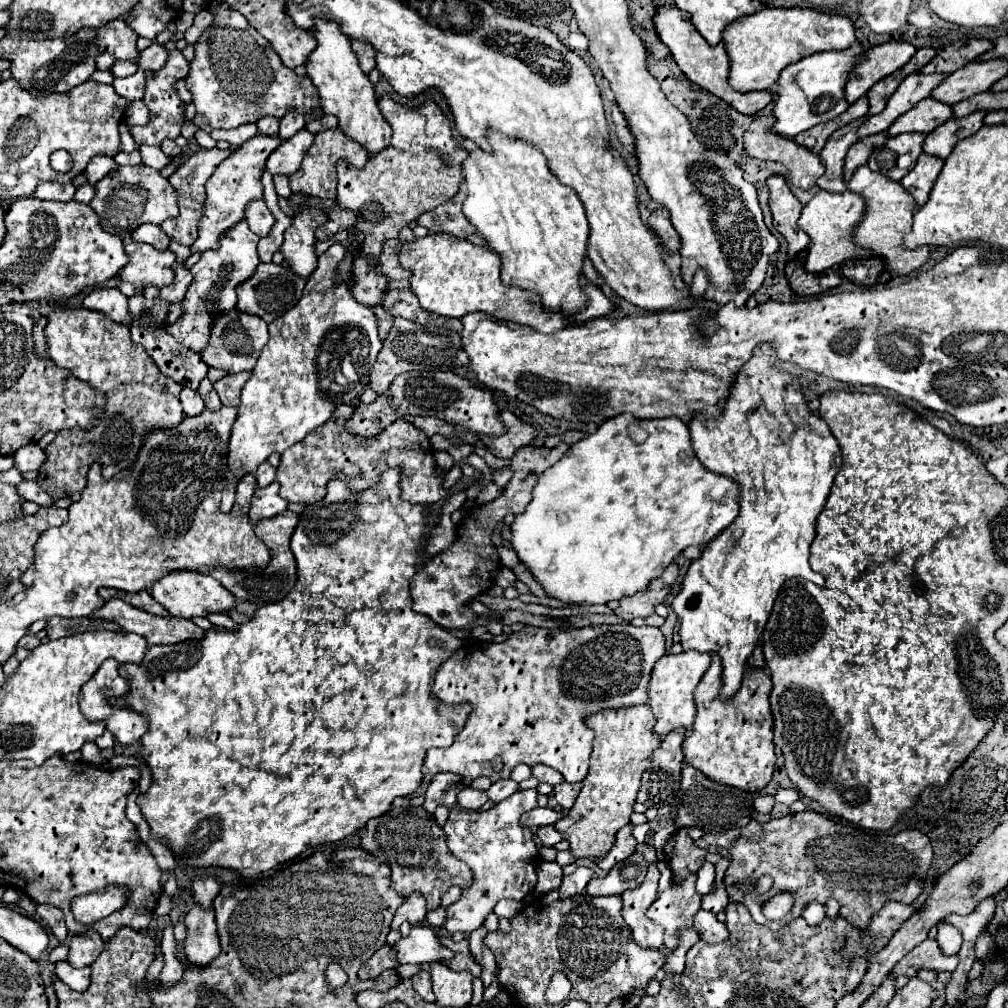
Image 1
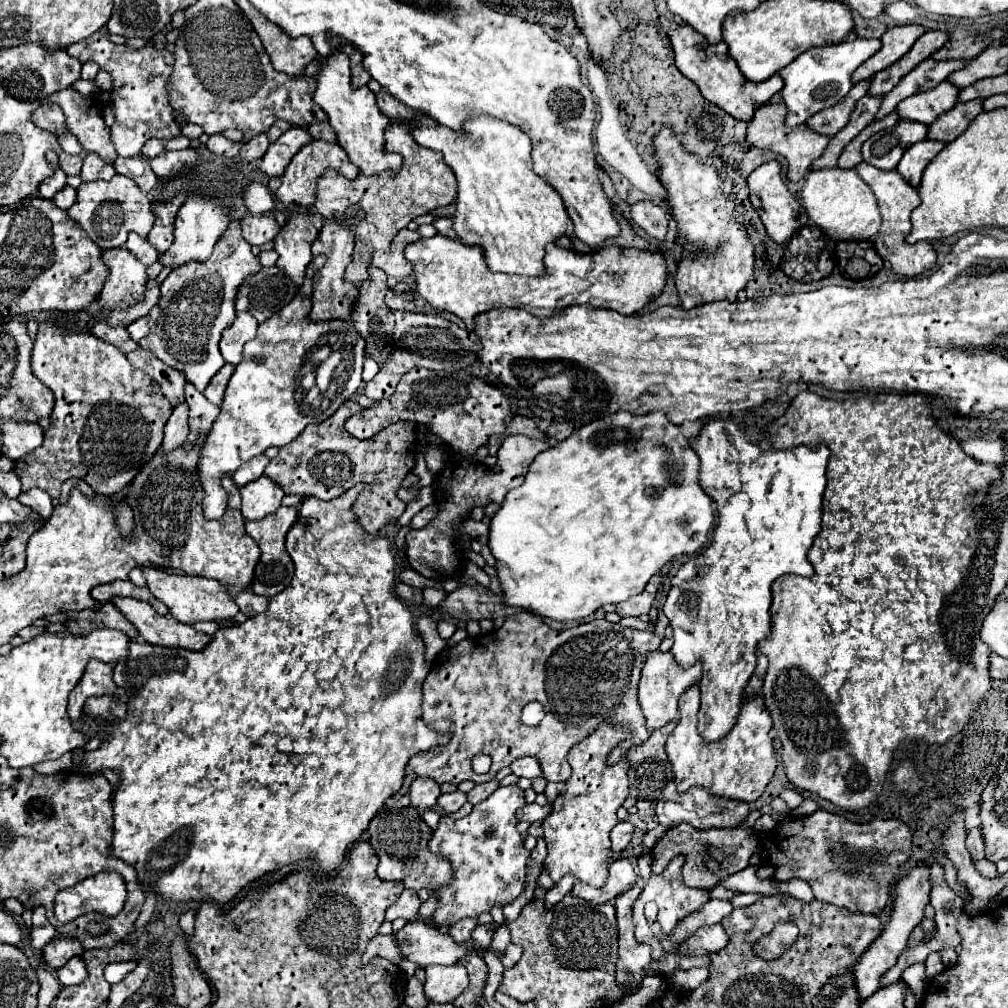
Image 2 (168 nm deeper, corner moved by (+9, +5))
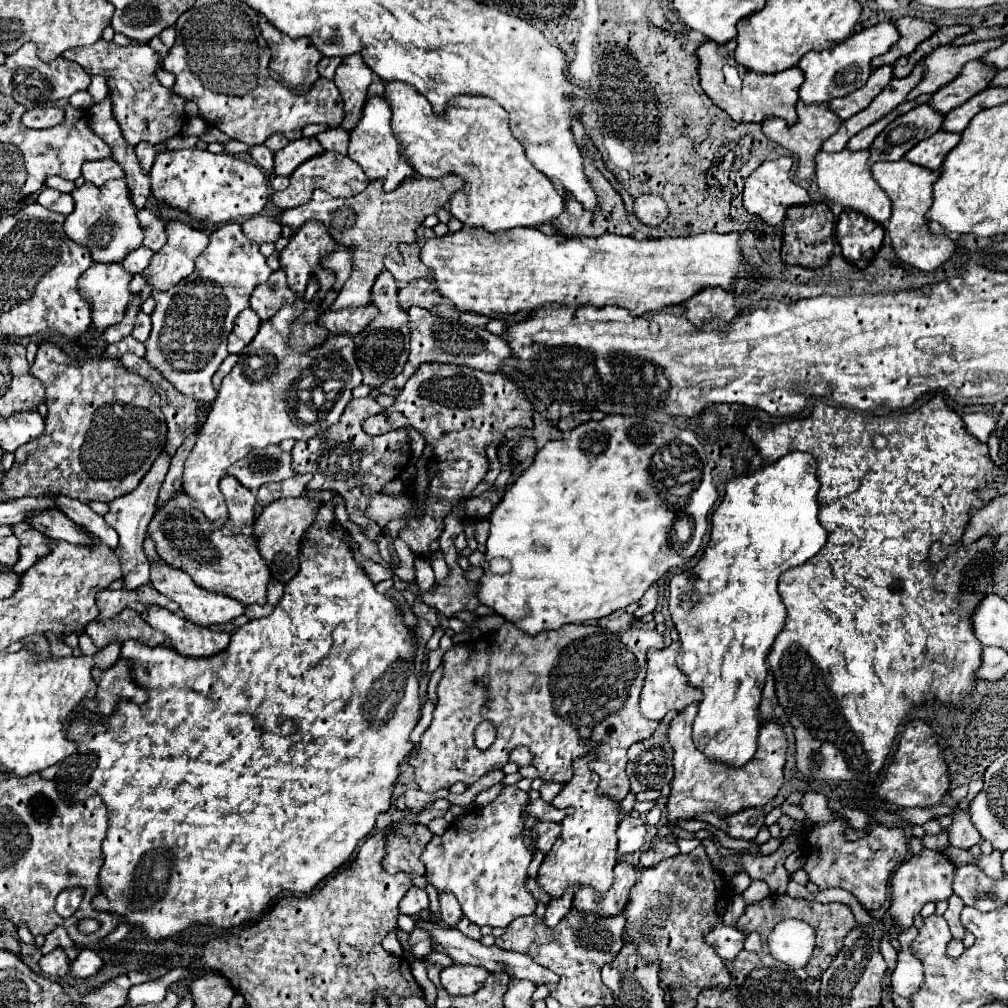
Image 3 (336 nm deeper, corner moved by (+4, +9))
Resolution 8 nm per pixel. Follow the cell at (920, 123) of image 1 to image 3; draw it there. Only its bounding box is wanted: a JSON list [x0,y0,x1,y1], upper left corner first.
[929,59,997,113]

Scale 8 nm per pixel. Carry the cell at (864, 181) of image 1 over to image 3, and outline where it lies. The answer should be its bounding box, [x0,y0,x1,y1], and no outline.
[871,159,955,271]

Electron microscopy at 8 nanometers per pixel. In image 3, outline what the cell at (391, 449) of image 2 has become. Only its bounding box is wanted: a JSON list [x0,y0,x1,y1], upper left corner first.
[291,399,411,541]

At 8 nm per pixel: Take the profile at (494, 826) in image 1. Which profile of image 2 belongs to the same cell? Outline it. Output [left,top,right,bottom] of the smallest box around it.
[428,785,530,925]

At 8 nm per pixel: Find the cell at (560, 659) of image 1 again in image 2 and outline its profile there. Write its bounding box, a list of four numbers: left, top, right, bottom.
[408,613,662,785]

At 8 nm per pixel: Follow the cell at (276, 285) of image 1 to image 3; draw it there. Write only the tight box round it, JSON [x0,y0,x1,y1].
[251,271,297,321]

